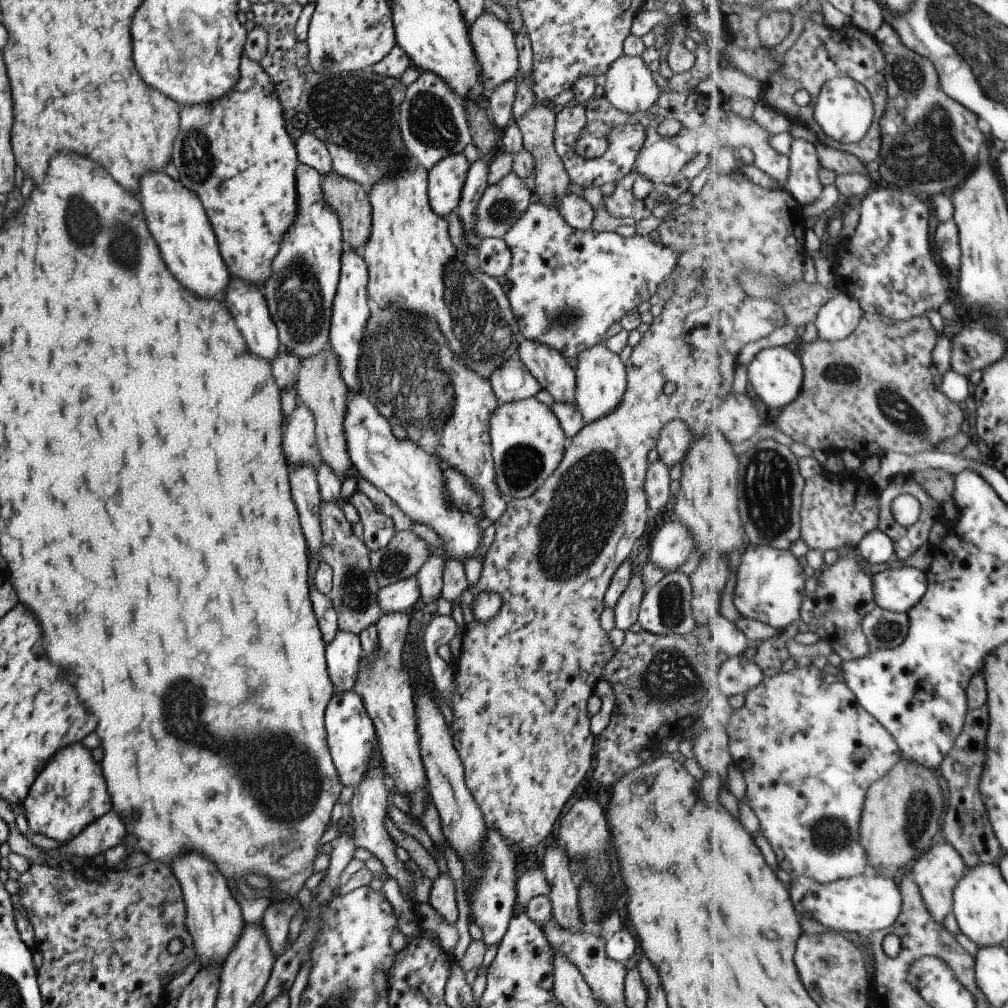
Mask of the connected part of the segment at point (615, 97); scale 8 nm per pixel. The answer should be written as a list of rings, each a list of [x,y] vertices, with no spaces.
[[[640,56],[616,58],[603,77],[605,97],[614,108],[626,113],[648,110],[661,94],[652,71]]]

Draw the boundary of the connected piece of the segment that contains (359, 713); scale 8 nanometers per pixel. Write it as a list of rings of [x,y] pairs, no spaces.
[[[348,690],[332,696],[325,708],[325,730],[330,754],[342,786],[358,788],[368,770],[368,758],[372,758],[374,750],[379,750],[379,743],[372,719],[356,692]]]

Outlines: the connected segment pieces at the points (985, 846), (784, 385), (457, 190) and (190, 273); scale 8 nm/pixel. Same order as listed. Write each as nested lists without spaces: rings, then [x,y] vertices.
[[[982,706],[978,710],[970,709],[967,716],[965,731],[958,738],[957,747],[946,758],[940,771],[947,781],[950,792],[950,810],[944,824],[944,839],[962,852],[969,868],[976,868],[978,864],[1000,865],[1006,852],[994,828],[993,817],[990,816],[988,806],[982,792],[980,792],[982,776],[986,772],[988,760],[988,730],[990,730],[990,708]]]
[[[787,346],[764,349],[750,364],[751,384],[768,406],[769,412],[783,411],[798,400],[804,388],[805,372],[805,362],[800,353],[790,350]]]
[[[460,152],[446,156],[427,171],[429,203],[438,216],[456,211],[469,168],[464,152]]]
[[[164,171],[142,174],[138,188],[147,226],[160,248],[162,260],[166,262],[170,274],[186,290],[194,292],[200,298],[224,296],[231,274],[220,254],[216,235],[198,195]]]

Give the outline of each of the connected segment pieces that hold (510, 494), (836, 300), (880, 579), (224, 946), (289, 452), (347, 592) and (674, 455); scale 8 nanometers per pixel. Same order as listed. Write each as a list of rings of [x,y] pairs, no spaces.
[[[536,396],[499,404],[490,414],[488,434],[494,459],[494,480],[507,499],[529,497],[558,468],[566,450],[566,434],[551,408]]]
[[[843,290],[822,307],[815,322],[821,338],[838,342],[846,340],[858,330],[865,314],[860,300]]]
[[[914,566],[890,568],[874,578],[877,603],[891,611],[910,612],[929,594],[928,571]]]
[[[186,852],[186,854],[190,856],[180,854],[182,858],[178,856],[174,863],[169,865],[171,871],[176,874],[176,878],[180,880],[180,886],[184,892],[184,900],[188,908],[185,925],[190,936],[194,938],[194,948],[196,948],[200,964],[202,966],[222,964],[226,956],[232,952],[232,948],[236,946],[238,938],[242,936],[242,930],[244,930],[242,912],[226,880],[222,878],[222,874],[218,874],[214,864],[210,864],[210,860],[202,856],[194,856],[194,852]]]
[[[300,402],[282,423],[282,450],[294,468],[310,464],[317,471],[322,466],[323,458],[316,444],[316,423],[312,412]]]
[[[321,500],[318,514],[322,529],[322,544],[318,558],[320,561],[326,561],[333,570],[333,584],[328,595],[337,614],[338,626],[342,631],[359,635],[384,614],[381,606],[378,606],[380,588],[370,568],[369,550],[364,541],[354,535],[352,524],[338,502]]]
[[[674,419],[672,422],[668,422],[657,442],[657,451],[660,460],[671,469],[676,464],[682,463],[684,460],[684,454],[688,452],[688,444],[692,442],[693,433],[689,426],[682,422],[682,420]]]

